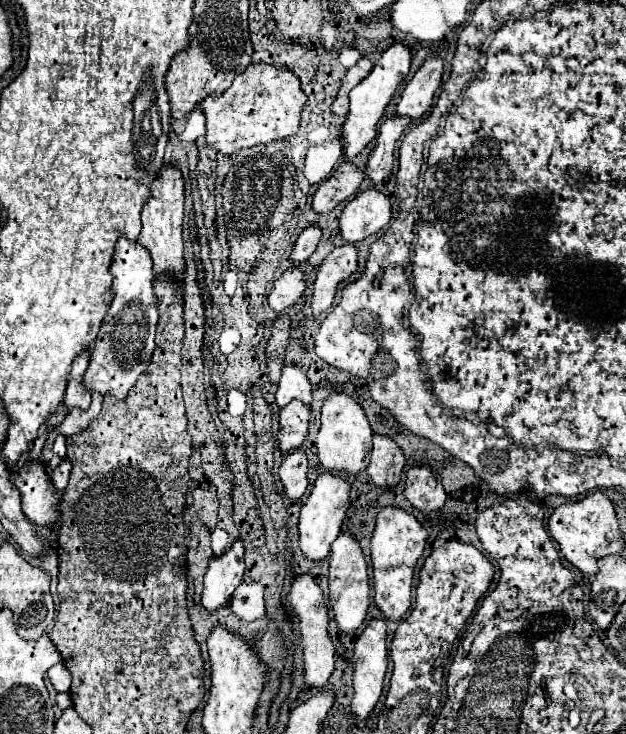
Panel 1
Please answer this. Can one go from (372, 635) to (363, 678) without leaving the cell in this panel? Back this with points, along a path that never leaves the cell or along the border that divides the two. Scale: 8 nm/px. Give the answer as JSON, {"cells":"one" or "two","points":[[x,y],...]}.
{"cells":"one","points":[[373,658]]}

